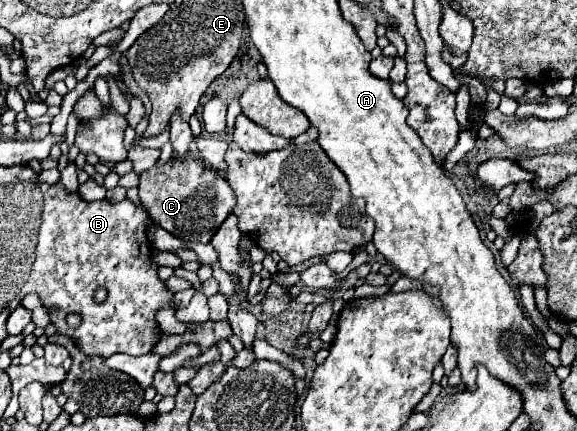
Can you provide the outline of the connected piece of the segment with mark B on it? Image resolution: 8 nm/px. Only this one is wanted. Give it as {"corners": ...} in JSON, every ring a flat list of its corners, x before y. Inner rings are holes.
{"corners":[[40,183,40,193,44,193,44,213,40,213,40,241,36,241,36,257,32,257,32,273,28,273,28,285,24,285,24,293,28,295,44,289,44,307,50,313,60,311,60,316,51,316,51,323,60,335,70,337,72,343,88,357,110,357,114,353,150,353,160,331,154,315,160,307,170,307,172,293,158,279,158,265,150,261,146,209,136,207,128,199,114,205,106,199,86,203,78,193,68,193,62,183],[100,287,108,291,108,299,102,303,94,299,94,293],[70,311,82,315,82,325,78,329,70,329,64,321]]}

